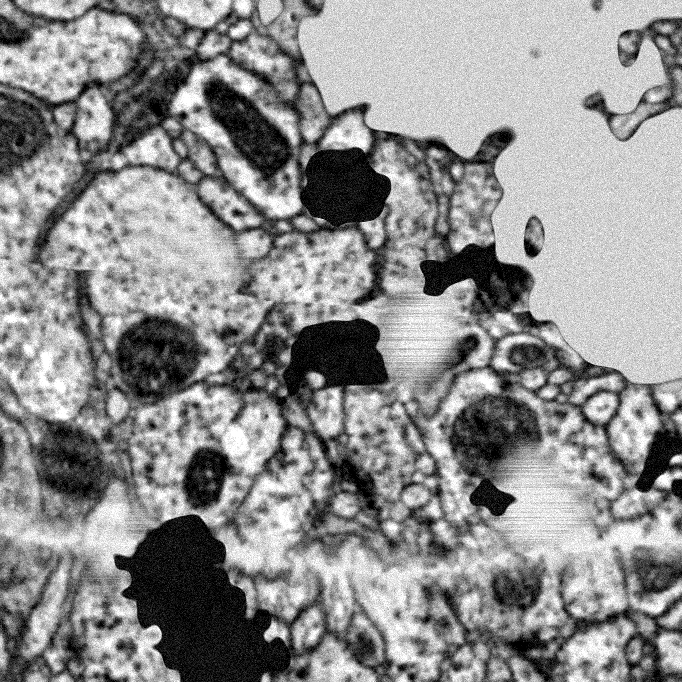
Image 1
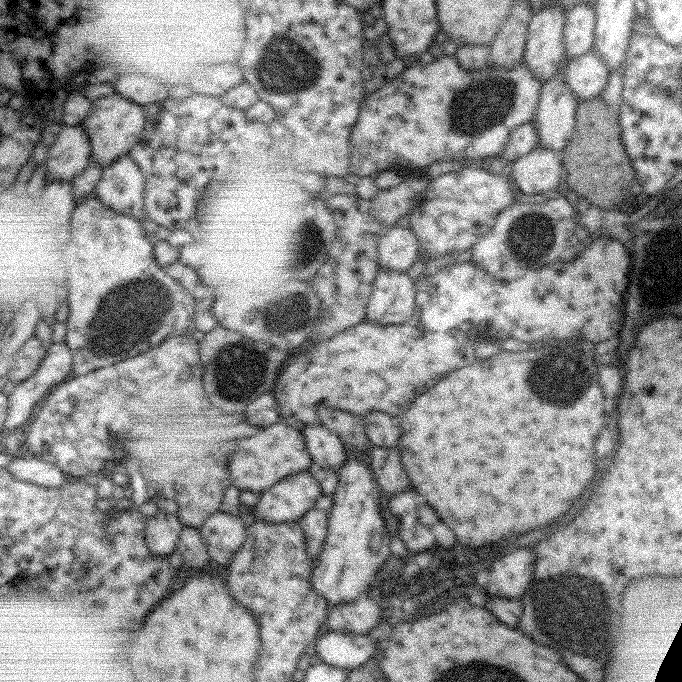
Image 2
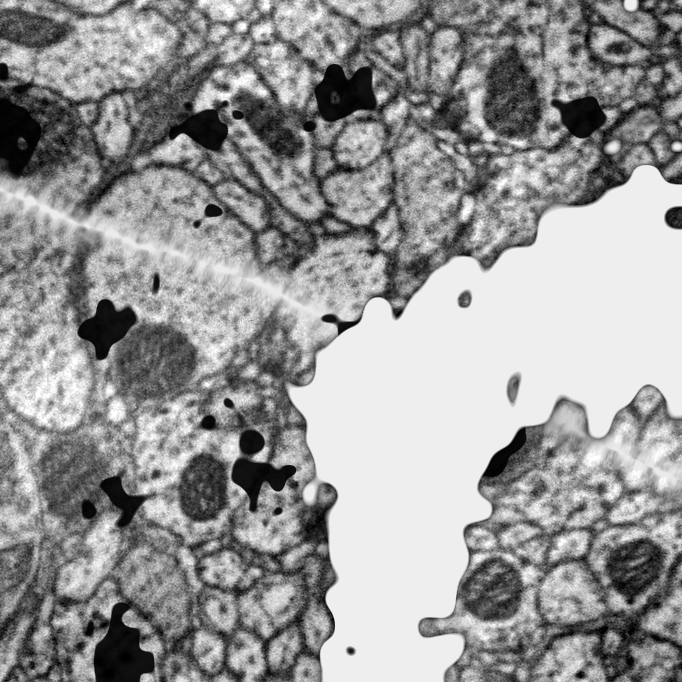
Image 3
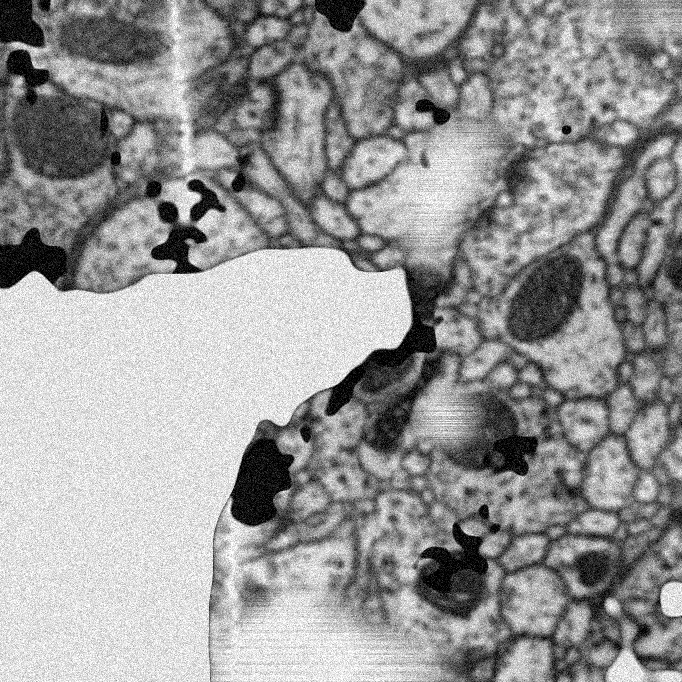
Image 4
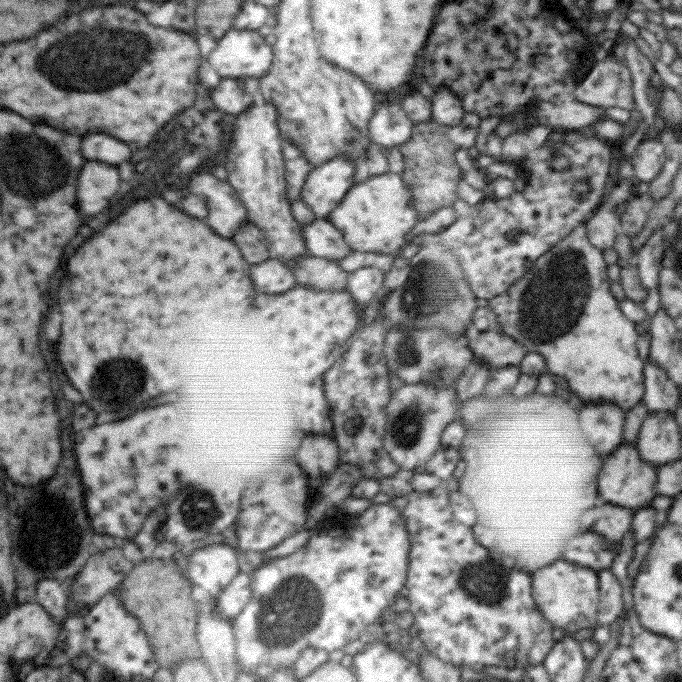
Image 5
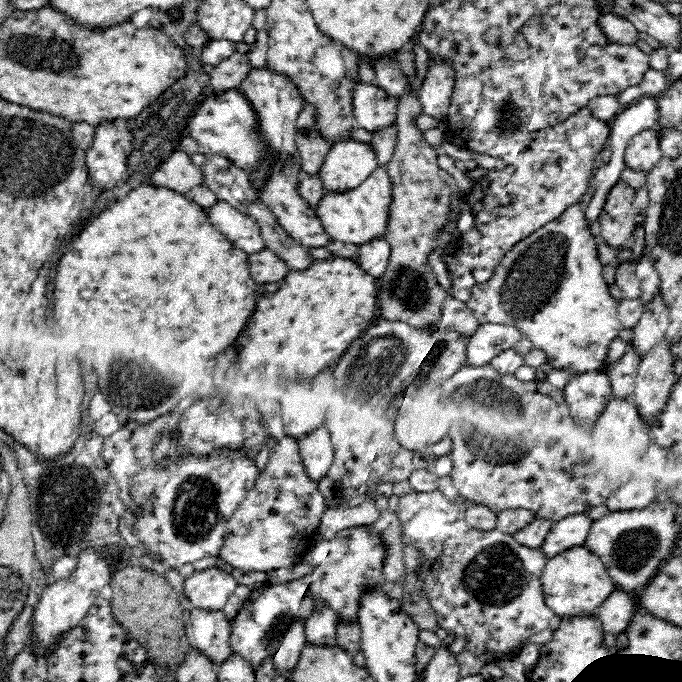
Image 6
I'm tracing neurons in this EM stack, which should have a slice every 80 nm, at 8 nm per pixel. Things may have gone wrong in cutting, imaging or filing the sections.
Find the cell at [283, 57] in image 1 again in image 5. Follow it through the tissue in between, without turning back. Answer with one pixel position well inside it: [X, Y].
[255, 168]

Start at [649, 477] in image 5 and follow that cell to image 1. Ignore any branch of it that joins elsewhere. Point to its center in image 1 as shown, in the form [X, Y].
[633, 435]

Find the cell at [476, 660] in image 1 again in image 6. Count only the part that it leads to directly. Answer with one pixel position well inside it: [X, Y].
[441, 680]

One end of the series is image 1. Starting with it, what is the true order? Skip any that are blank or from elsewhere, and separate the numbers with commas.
1, 3, 6, 4, 2, 5

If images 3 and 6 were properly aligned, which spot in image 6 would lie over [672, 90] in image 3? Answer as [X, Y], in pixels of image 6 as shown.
[680, 75]

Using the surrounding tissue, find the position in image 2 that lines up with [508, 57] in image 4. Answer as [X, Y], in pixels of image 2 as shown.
[121, 571]

